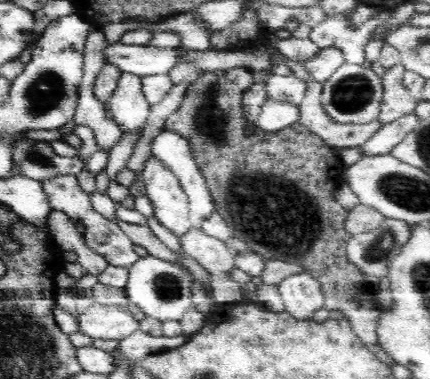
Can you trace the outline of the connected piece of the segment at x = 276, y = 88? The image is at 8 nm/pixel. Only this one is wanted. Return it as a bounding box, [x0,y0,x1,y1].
[252,70,306,104]

